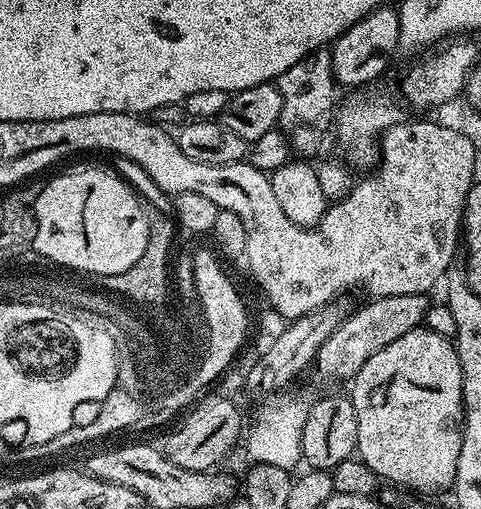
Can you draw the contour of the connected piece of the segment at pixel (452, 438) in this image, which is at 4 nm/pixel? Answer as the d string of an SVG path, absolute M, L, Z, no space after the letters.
M422 326L403 334L403 338L395 338L391 346L383 346L383 350L371 354L351 381L351 399L357 415L356 455L378 478L390 485L405 490L448 489L459 462L461 426L465 418L462 386L457 349L450 337L440 336Z

